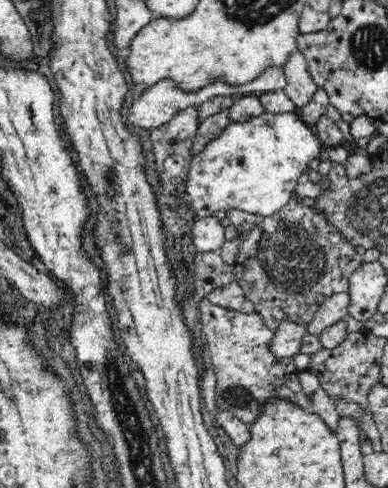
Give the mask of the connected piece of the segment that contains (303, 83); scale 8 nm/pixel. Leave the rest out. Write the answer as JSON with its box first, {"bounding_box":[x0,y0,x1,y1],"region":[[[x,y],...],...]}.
{"bounding_box":[282,50,318,109],"region":[[[294,50],[282,68],[287,81],[283,92],[294,102],[296,109],[308,105],[318,87],[310,75],[304,54]]]}

